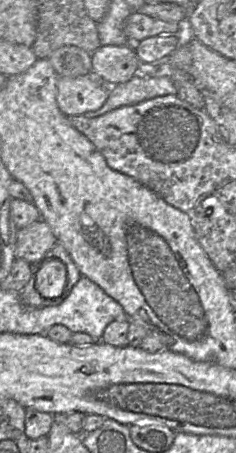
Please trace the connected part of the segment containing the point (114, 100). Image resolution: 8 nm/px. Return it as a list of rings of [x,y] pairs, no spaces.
[[[135,75],[125,83],[111,86],[110,95],[104,105],[96,111],[85,113],[84,116],[96,118],[122,106],[135,105],[155,97],[176,94],[176,87],[169,76]]]

